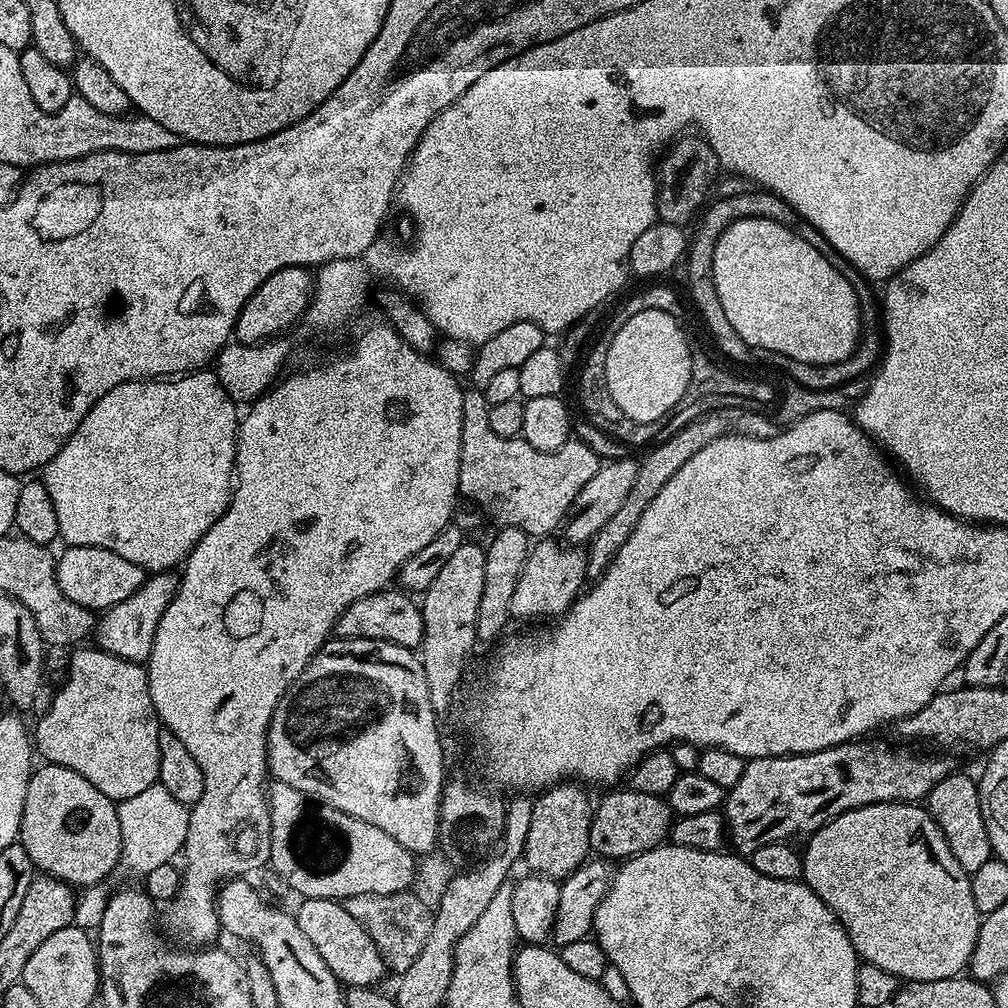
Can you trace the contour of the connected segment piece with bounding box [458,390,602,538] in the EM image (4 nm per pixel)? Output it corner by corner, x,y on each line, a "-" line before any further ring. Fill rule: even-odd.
468,390
462,402
462,450
458,482
460,496
480,504
501,525
522,530
530,538
548,538
565,523
565,516
579,491
602,465
602,458
588,444
570,438
558,450
534,450
520,436
498,438
490,430
488,402
483,391

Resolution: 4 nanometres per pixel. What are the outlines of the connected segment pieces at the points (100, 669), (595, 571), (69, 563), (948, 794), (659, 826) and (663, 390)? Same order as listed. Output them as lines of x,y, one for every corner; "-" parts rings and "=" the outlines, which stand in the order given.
98,646
81,647
68,664
68,681
60,688
60,693
52,700
48,713
34,728
34,748
44,755
49,764
66,766
82,778
86,778
102,794
117,802
134,797
146,790
160,778
160,747
158,738
162,731
159,716
150,698
148,674
143,663
135,664
104,652
=
710,414
697,419
673,436
661,439
652,449
657,448
645,460
639,461
637,478
634,486
630,489
630,494
623,499
622,506
607,519
606,524
598,530
596,536
587,545
589,577
595,578
601,572
606,571
608,563
616,557
618,550
622,550
626,538
630,538
634,526
638,526
638,518
642,518
642,510
646,510
646,506
650,506
654,494
658,494
658,490
662,490
662,486
666,486
666,482
670,482
670,478
674,478
674,474
678,474
678,470
682,466
686,466
686,462
690,462
690,458
694,458
694,454
698,454
698,450
702,450
702,446
725,435
727,428
723,418
724,416
720,414
=
68,546
63,549
64,553
59,553
56,562
56,577
58,586
62,586
62,594
70,598
70,602
78,602
78,606
89,610
107,610
113,608
118,602
126,602
130,594
134,594
144,585
146,573
134,562
126,562
122,554
114,554
114,550
106,550
98,546
=
959,770
948,773
934,790
926,798
928,813
932,820
942,830
946,842
950,846
950,854
958,858
958,862
969,874
979,870
987,860
993,859
990,838
986,834
986,822
982,818
982,806
980,805
980,789
977,781
968,776
963,776
=
625,787
624,792
612,791
616,790
605,791
608,793
595,801
592,810
590,846
597,857
608,862
623,862
669,839
674,813
665,797
642,794
630,787
=
644,306
639,309
623,325
617,327
614,338
610,342
610,350
606,350
606,386
610,386
610,398
618,402
618,410
626,418
635,422
652,423
662,418
686,392
687,383
690,382
691,356
693,349
688,346
688,340
680,329
680,324
671,316
671,311
660,306

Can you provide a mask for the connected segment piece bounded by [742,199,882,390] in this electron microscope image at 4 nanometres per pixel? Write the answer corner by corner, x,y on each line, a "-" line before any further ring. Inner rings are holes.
778,199
768,200
758,201
753,208
744,208
742,215
746,218
762,218
765,216
790,230
794,230
794,234
798,234
798,238
803,238
804,241
810,242
810,246
814,246
814,250
818,250
818,254
822,254
822,258
826,258
826,262
830,262
830,266
834,266
834,270
842,273
846,278
846,282
850,282
850,286
854,286
856,297
860,303
860,314
862,317
862,339
857,344
853,355
848,356
837,364
807,364
806,362
792,364
792,373
787,376
787,379
814,390
826,390
834,386
842,386
851,380
867,377
877,367
878,357
882,352
882,320
880,317
882,308
878,303
877,293
876,296
872,293
873,285
853,264
846,262
846,258
842,258
842,254
838,254
838,250
834,250
834,246
830,246
830,242
826,242
826,238
822,238
822,234
818,229
810,226
810,222
806,222
806,218
799,216
787,202

